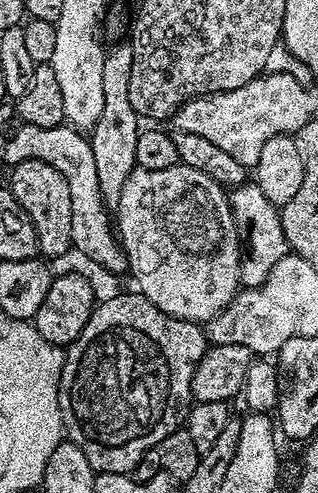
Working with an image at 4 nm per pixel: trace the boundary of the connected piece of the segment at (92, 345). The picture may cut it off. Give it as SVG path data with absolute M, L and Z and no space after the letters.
M132 292L100 302L83 331L65 349L59 383L61 424L68 440L80 447L97 473L132 474L145 453L152 454L160 441L176 431L187 413L185 400L193 397L193 369L207 348L206 330L198 322L180 321L155 307L141 292Z

